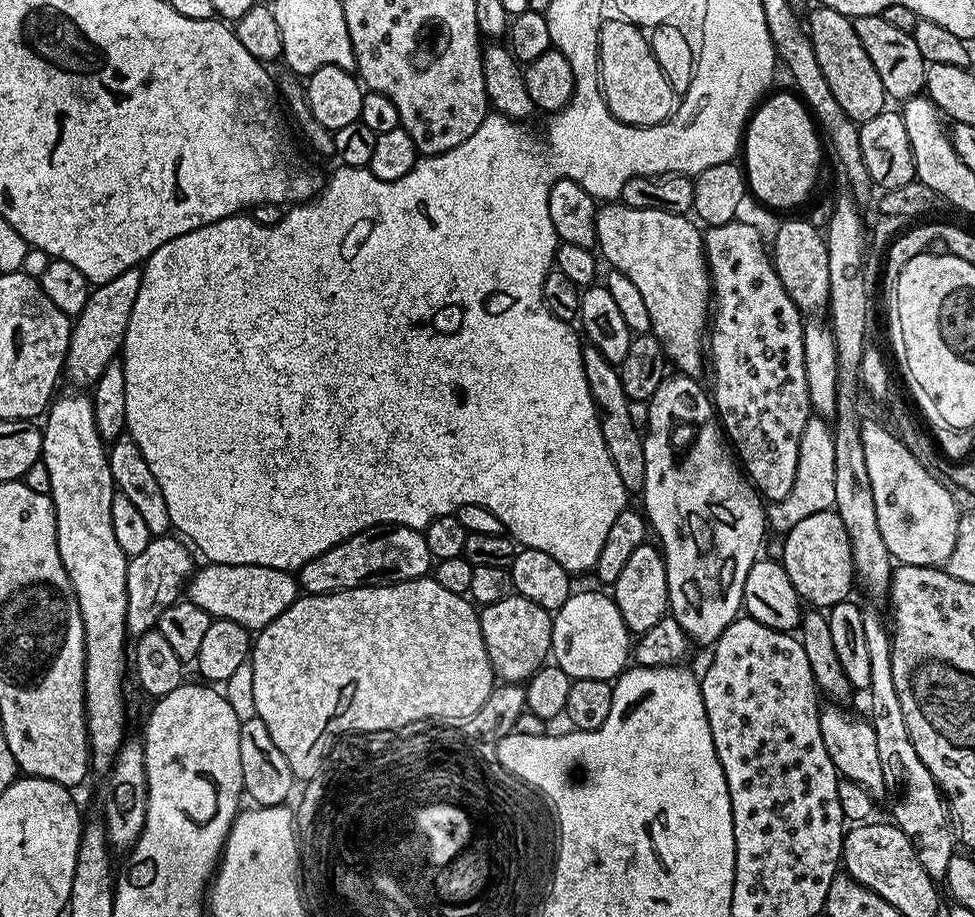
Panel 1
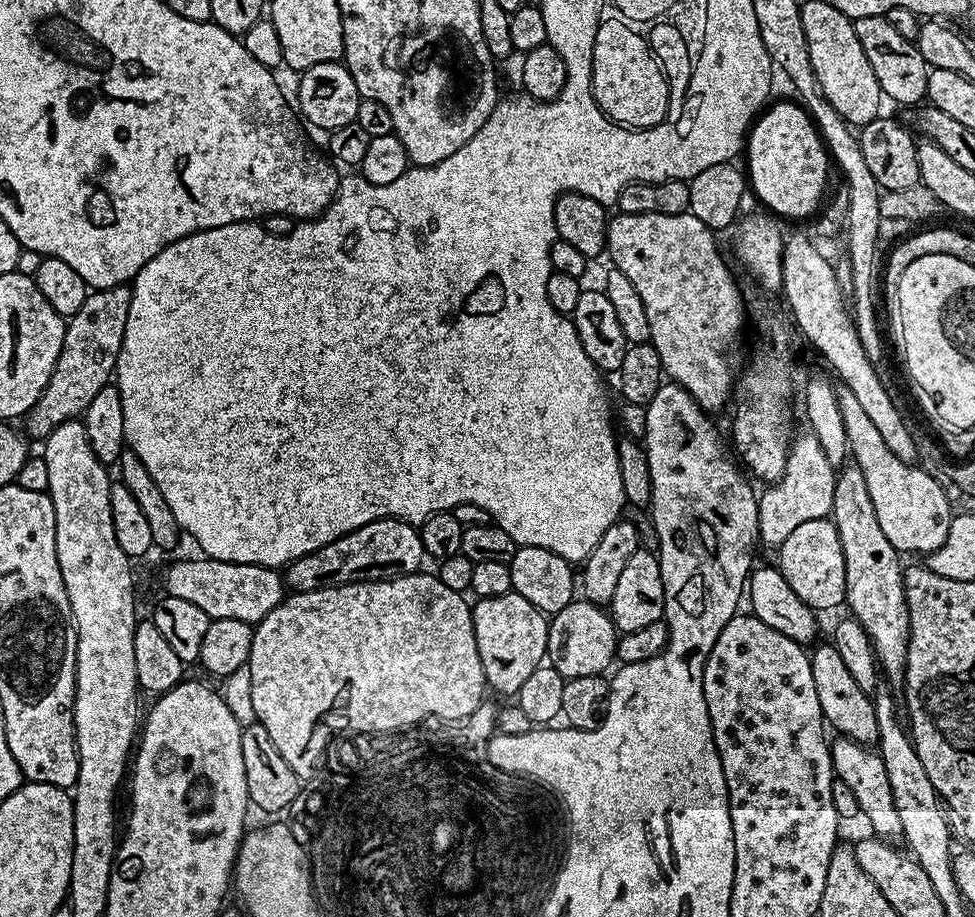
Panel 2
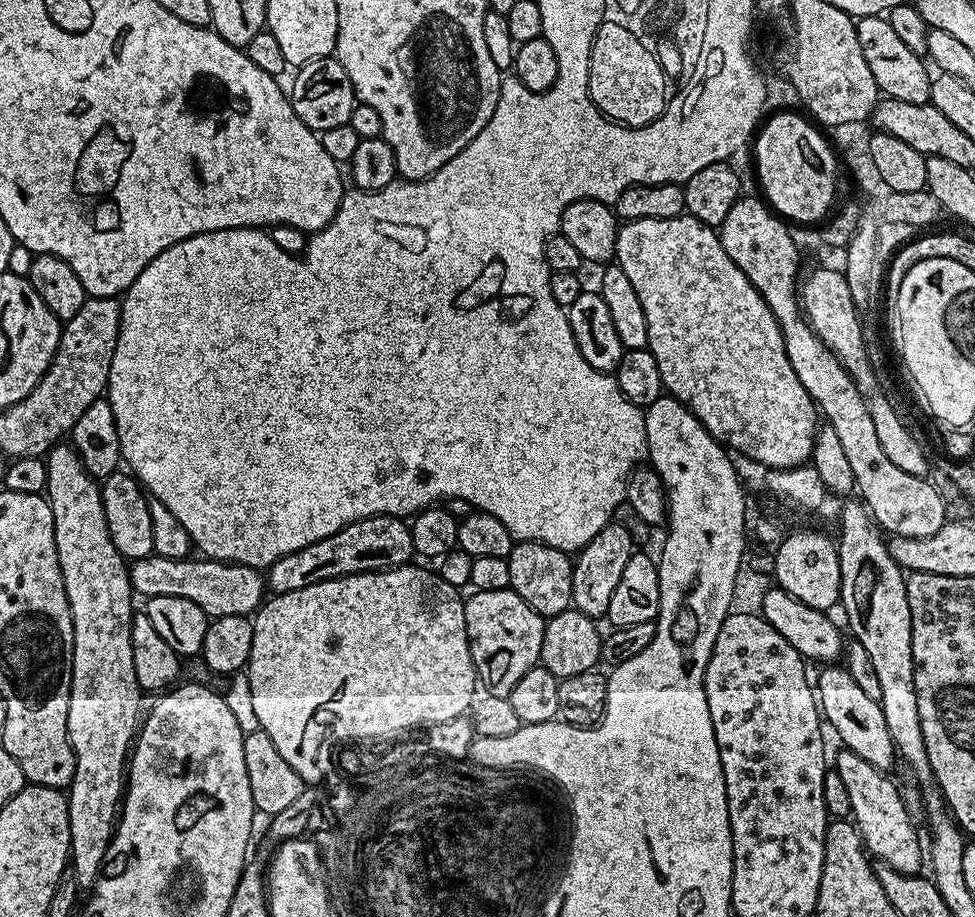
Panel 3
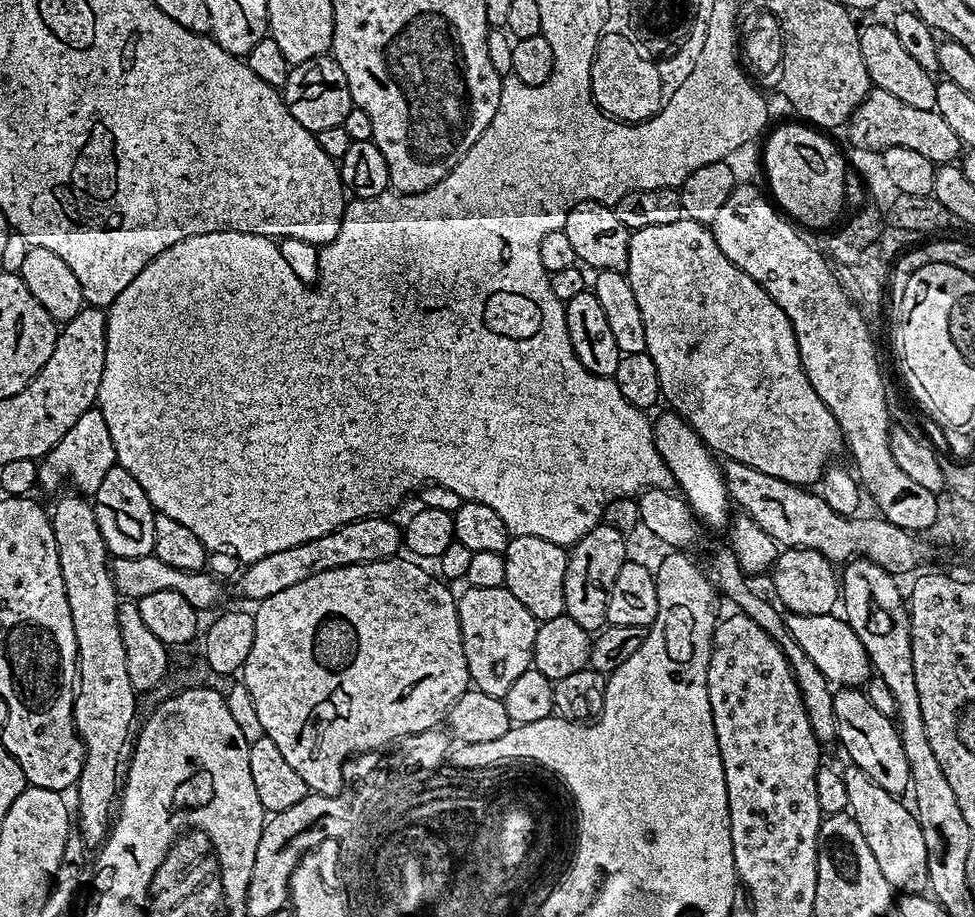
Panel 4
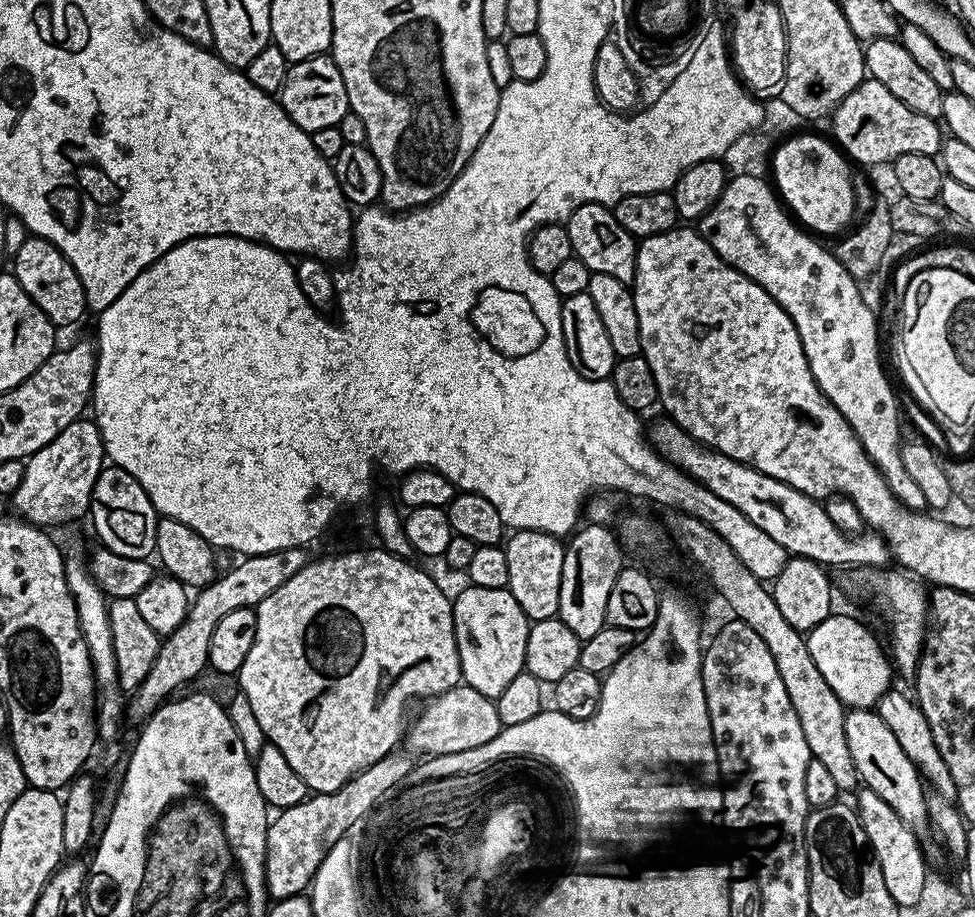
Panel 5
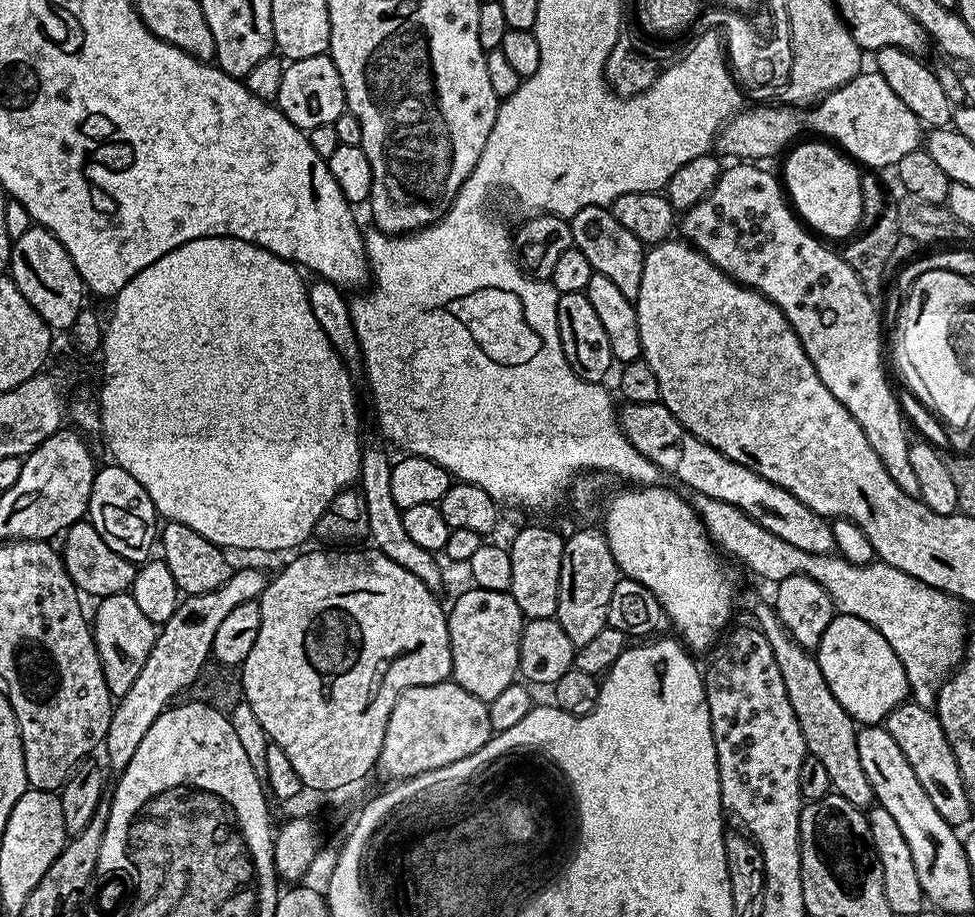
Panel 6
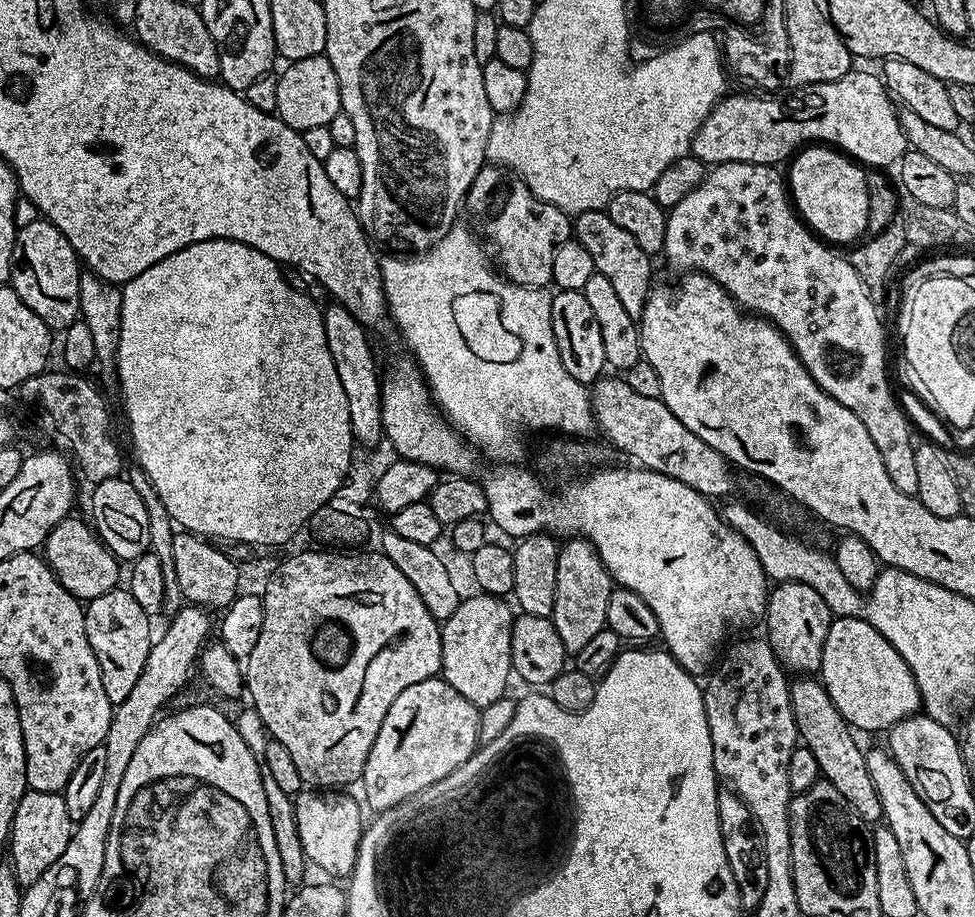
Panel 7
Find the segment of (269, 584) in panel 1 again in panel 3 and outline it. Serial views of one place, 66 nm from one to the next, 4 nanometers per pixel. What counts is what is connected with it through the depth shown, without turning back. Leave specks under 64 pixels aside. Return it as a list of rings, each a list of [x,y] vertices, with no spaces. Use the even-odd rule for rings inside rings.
[[[153,554],[131,561],[128,577],[132,583],[133,593],[141,598],[150,596],[190,598],[190,602],[202,606],[202,610],[210,618],[217,616],[251,617],[265,599],[266,580],[257,569],[211,558],[192,559],[175,560]]]

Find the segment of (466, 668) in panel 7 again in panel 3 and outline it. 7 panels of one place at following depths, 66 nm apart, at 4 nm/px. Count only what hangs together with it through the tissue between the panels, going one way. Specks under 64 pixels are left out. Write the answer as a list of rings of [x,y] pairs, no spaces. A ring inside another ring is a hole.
[[[511,588],[502,590],[473,591],[464,602],[466,614],[466,634],[470,642],[470,658],[476,667],[477,681],[489,696],[507,696],[518,686],[518,678],[526,674],[526,670],[540,664],[540,651],[544,637],[545,617],[539,616],[533,608],[526,606],[524,599]]]

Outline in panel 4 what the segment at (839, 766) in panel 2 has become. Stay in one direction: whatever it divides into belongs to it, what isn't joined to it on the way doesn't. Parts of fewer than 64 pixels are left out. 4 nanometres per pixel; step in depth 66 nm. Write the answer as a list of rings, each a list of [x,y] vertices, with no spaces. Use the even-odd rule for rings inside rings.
[[[851,766],[843,769],[846,782],[846,798],[848,799],[848,812],[858,822],[858,830],[862,830],[874,859],[882,870],[882,878],[890,882],[890,886],[900,894],[920,894],[928,888],[928,859],[926,858],[926,838],[922,838],[920,823],[916,821],[915,811],[901,797],[890,794],[878,786],[878,782],[871,780],[862,770]]]

